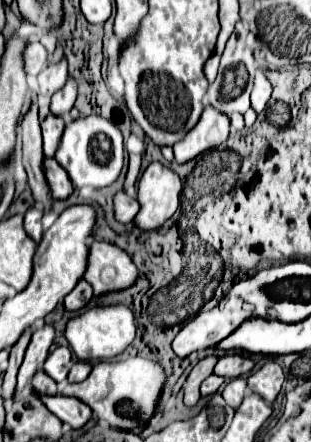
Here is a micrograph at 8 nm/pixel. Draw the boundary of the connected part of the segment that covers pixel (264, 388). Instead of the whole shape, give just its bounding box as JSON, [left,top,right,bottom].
[247,362,285,404]

